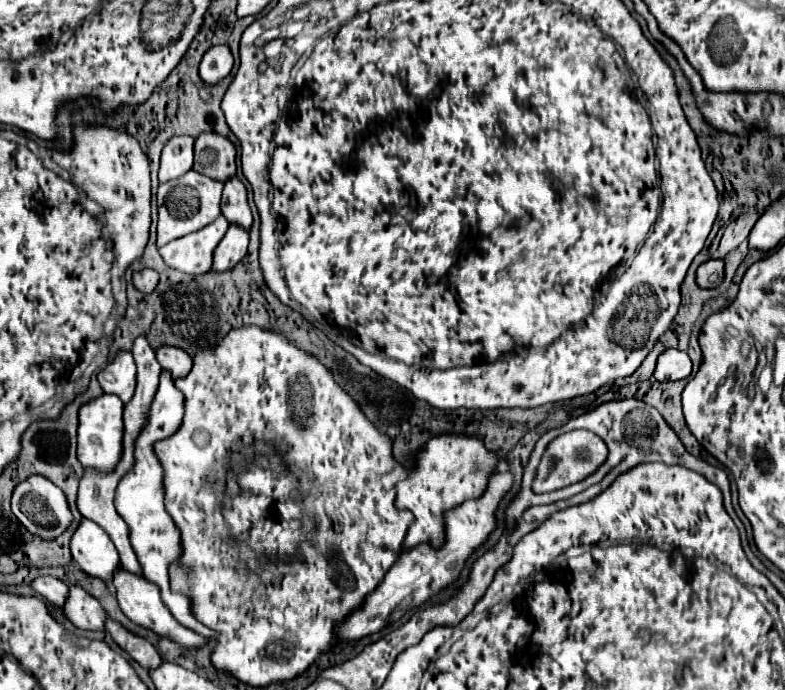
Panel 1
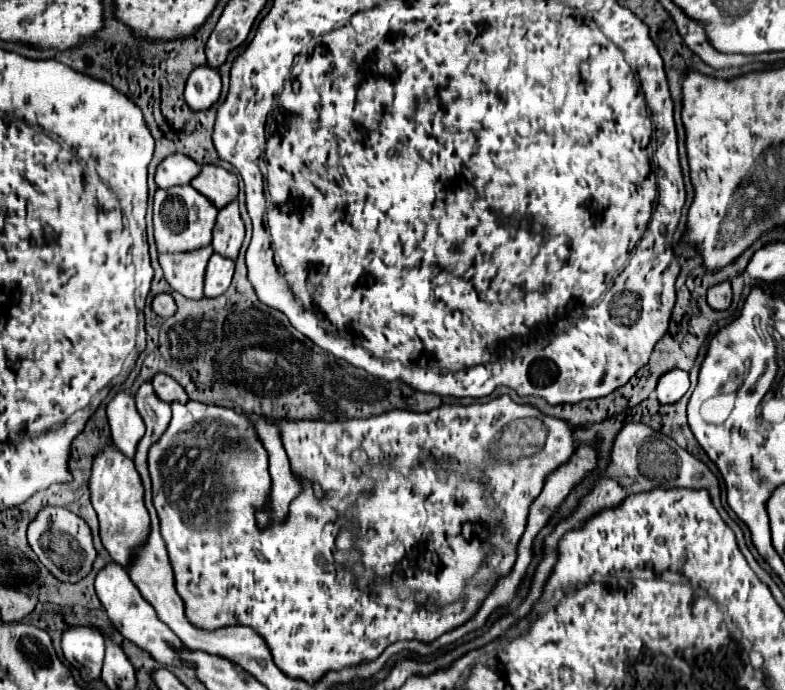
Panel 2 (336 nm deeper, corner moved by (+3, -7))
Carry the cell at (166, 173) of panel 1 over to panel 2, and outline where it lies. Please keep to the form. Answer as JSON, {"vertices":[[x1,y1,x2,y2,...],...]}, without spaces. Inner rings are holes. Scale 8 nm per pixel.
{"vertices":[[172,154,158,164,156,184,158,188,170,188,178,184,188,184,194,176,198,176,200,166,188,158,186,154]]}

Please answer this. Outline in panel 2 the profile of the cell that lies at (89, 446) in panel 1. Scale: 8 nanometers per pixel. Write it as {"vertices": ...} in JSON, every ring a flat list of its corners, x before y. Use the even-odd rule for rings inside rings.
{"vertices":[[114,444,102,448,92,462,92,476,90,476,90,500,100,520,100,538,104,548,110,552,112,560,126,568,132,548,144,544,150,532,150,516,144,506,144,490,140,476,134,468,134,462,122,454]]}

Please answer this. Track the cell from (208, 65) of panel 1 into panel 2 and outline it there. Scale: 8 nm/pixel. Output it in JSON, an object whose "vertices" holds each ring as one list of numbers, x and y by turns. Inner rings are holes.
{"vertices":[[198,66,192,70,188,82,186,82,186,104,192,110,208,110,222,92,222,82,220,82,220,72,212,66]]}

